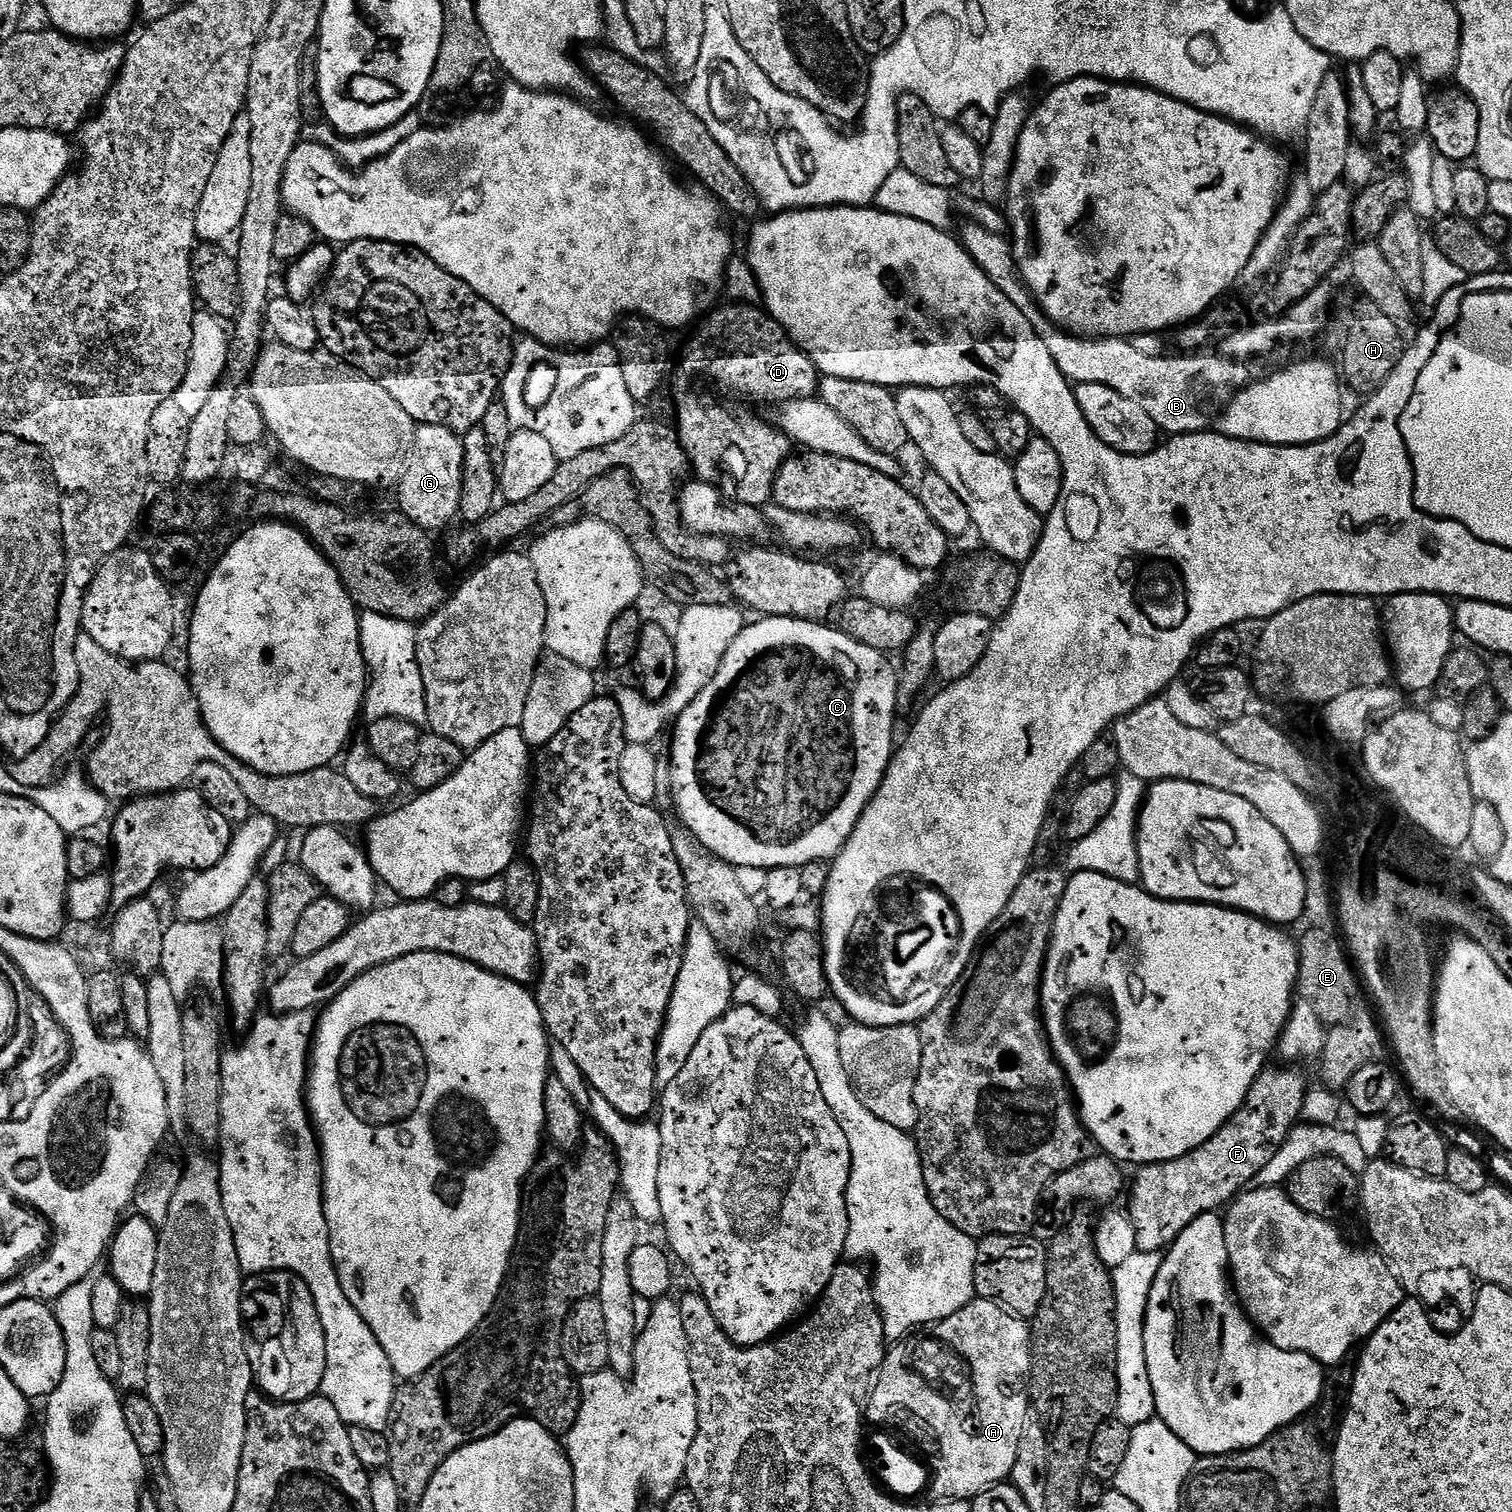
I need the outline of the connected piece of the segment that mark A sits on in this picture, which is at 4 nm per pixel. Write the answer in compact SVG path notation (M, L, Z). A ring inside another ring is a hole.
M974 1299L958 1314L950 1314L950 1318L940 1321L940 1336L948 1340L948 1344L956 1344L958 1354L962 1358L972 1360L972 1376L976 1376L976 1396L980 1396L980 1408L971 1410L971 1398L968 1394L956 1396L929 1388L929 1383L913 1375L909 1362L909 1345L897 1343L896 1349L900 1356L884 1358L883 1372L875 1377L870 1393L871 1407L876 1407L881 1413L888 1414L888 1404L896 1400L913 1412L919 1413L928 1420L928 1424L936 1424L936 1432L940 1432L940 1441L935 1444L944 1456L944 1464L934 1464L934 1475L930 1480L932 1500L973 1501L988 1488L1005 1483L1014 1470L1014 1458L1018 1458L1018 1442L1022 1442L1024 1427L1030 1422L1030 1377L1032 1374L1032 1330L1029 1321L1021 1320L1019 1316L1007 1312L1001 1304L994 1300Z

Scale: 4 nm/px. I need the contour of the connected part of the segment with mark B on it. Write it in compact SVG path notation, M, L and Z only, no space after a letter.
M973 222L967 224L964 228L964 236L962 235L964 249L968 251L970 258L974 258L977 266L987 274L990 282L994 282L994 286L998 286L998 290L1002 290L1002 294L1006 294L1006 298L1010 298L1010 302L1014 302L1014 306L1018 306L1018 310L1022 314L1026 314L1026 318L1034 326L1038 338L1042 338L1042 342L1046 342L1046 350L1050 350L1050 354L1054 358L1054 366L1058 366L1058 370L1062 370L1062 374L1073 385L1093 383L1117 391L1118 394L1122 394L1122 398L1133 401L1136 405L1139 405L1139 408L1146 410L1146 413L1150 414L1161 433L1183 436L1185 432L1205 431L1209 427L1208 419L1212 416L1212 403L1223 406L1237 392L1253 383L1254 376L1252 376L1251 370L1244 365L1247 363L1240 358L1229 358L1224 354L1219 354L1220 356L1204 356L1208 354L1151 356L1150 353L1135 348L1132 345L1135 343L1128 338L1085 338L1083 336L1073 336L1065 332L1064 329L1056 327L1045 316L1044 311L1040 309L1040 305L1036 303L1036 299L1032 297L1032 292L1025 286L1016 265L1016 260L1012 256L1011 243L1001 233L991 233L990 230L986 230Z

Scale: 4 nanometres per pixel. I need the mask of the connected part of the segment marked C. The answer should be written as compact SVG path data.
M769 616L767 618L757 619L757 624L749 623L738 634L738 638L734 638L734 642L730 642L730 650L726 650L726 654L722 658L722 662L718 666L718 670L713 673L713 680L704 686L703 690L690 706L687 706L682 715L674 721L674 729L676 733L672 736L672 752L670 751L670 759L672 761L672 792L674 799L674 812L681 824L692 832L692 837L702 845L706 850L710 850L718 858L722 858L727 864L735 864L737 869L744 867L758 867L764 869L774 869L780 867L792 867L801 869L804 864L818 862L824 860L831 862L835 860L836 855L844 849L844 843L850 838L850 834L854 830L854 826L858 826L858 818L862 818L862 814L866 810L866 806L874 798L874 794L878 790L878 786L884 781L884 775L888 769L888 763L894 755L894 743L892 744L892 731L896 728L896 719L898 713L896 710L896 681L897 673L892 672L892 668L888 665L889 657L885 653L878 650L870 650L870 646L862 646L862 642L858 642L854 638L850 638L839 627L827 628L829 625L824 622L814 620L794 620L790 616Z

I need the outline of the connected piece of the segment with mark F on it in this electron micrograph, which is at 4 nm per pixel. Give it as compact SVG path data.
M1273 1066L1265 1067L1264 1071L1260 1073L1260 1076L1250 1086L1250 1090L1246 1094L1244 1104L1240 1109L1235 1112L1232 1117L1229 1118L1222 1127L1213 1134L1213 1136L1207 1140L1202 1146L1198 1146L1194 1151L1187 1152L1182 1158L1174 1158L1173 1160L1167 1160L1164 1164L1145 1164L1139 1169L1140 1172L1136 1176L1136 1181L1131 1181L1130 1192L1132 1188L1132 1201L1126 1205L1126 1211L1132 1218L1132 1225L1134 1226L1134 1234L1136 1235L1136 1246L1139 1251L1142 1252L1160 1252L1161 1250L1167 1249L1176 1240L1177 1234L1182 1230L1186 1230L1186 1226L1190 1226L1190 1222L1194 1222L1194 1218L1198 1218L1202 1214L1207 1212L1216 1212L1217 1210L1223 1209L1225 1206L1232 1203L1241 1192L1245 1191L1251 1185L1253 1178L1258 1174L1260 1170L1274 1156L1275 1152L1282 1146L1284 1140L1290 1134L1292 1128L1294 1128L1298 1121L1303 1117L1304 1114L1304 1099L1308 1093L1310 1087L1310 1081L1303 1076L1299 1071L1301 1070L1296 1066L1280 1066L1284 1068L1272 1068Z

